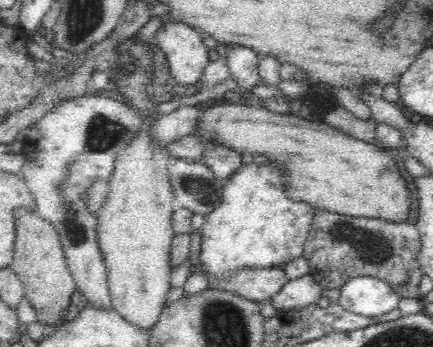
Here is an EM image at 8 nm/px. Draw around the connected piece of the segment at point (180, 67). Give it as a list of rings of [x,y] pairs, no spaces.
[[[164,19],[154,34],[153,43],[165,55],[168,71],[177,84],[191,86],[201,80],[210,61],[197,29]]]

